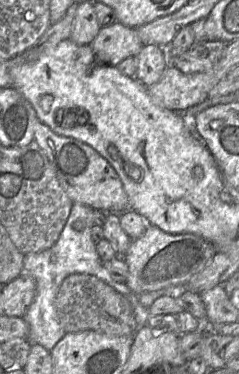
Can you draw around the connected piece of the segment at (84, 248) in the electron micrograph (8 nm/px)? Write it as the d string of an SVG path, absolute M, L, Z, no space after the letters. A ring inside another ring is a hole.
M73 203L67 222L57 242L48 250L27 253L24 256L22 274L30 275L35 279L36 294L22 318L24 318L29 327L28 340L32 344L43 346L48 351L51 351L66 334L57 319L55 298L61 283L71 274L93 275L125 296L132 304L138 328L146 326L150 316L148 308L138 302L138 295L132 293L125 283L113 280L109 271L104 267L91 234L91 227L95 225L94 211L90 206ZM78 220L84 221L84 229L74 229L74 222Z

